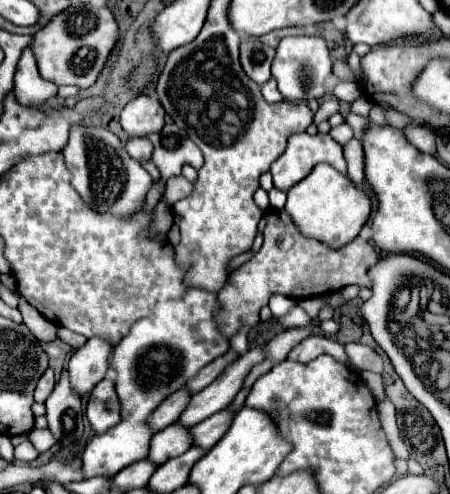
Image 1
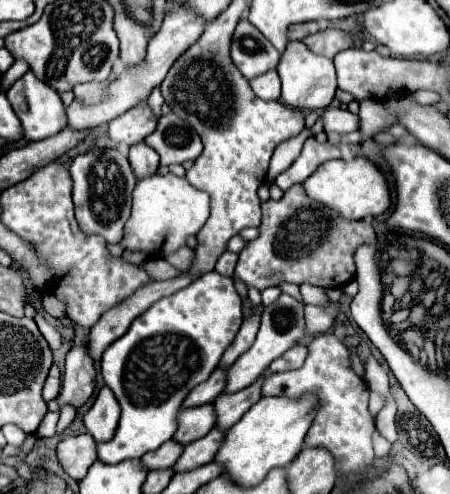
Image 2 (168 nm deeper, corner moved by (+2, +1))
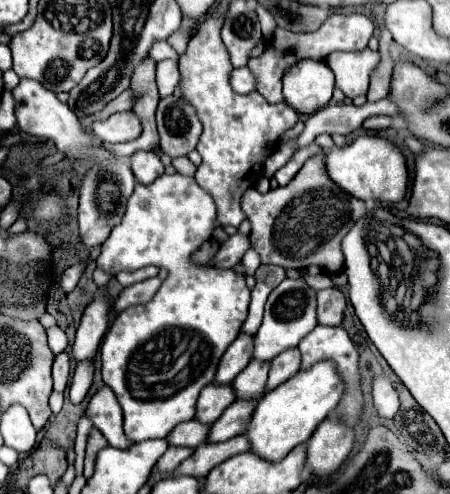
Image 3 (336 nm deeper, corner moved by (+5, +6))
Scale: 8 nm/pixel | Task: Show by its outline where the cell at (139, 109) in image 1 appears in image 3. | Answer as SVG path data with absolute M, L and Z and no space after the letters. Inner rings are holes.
M118 112L106 120L94 120L92 132L108 144L116 142L130 142L140 136L142 124L134 112Z

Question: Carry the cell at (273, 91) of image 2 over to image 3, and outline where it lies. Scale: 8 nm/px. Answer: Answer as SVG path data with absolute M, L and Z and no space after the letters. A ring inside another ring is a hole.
M246 66L244 68L234 68L232 74L230 74L230 86L238 94L248 94L256 88L256 80Z

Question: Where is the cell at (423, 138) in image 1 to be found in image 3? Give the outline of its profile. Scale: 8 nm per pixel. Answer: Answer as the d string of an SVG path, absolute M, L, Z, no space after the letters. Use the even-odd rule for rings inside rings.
M372 116L364 122L366 130L386 130L392 126L392 118L390 116Z

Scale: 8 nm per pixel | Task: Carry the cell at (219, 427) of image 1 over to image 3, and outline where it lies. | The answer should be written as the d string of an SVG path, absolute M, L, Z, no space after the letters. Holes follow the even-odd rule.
M252 360L236 378L234 378L234 390L238 398L258 398L264 394L266 378L268 378L270 362Z

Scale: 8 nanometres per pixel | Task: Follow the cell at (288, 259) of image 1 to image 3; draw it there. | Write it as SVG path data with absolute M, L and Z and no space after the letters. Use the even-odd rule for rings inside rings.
M324 152L312 156L298 176L288 186L278 186L268 194L260 194L256 188L248 188L242 196L242 210L252 222L252 248L260 254L262 264L276 264L282 268L308 268L316 264L326 274L342 270L344 256L340 250L342 238L366 214L364 200L348 196L342 188L336 188L324 172ZM294 248L298 254L294 256Z

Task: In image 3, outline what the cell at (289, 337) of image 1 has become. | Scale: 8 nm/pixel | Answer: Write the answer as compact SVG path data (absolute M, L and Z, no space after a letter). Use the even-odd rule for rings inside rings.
M338 288L318 292L318 324L340 326L346 310L346 296Z

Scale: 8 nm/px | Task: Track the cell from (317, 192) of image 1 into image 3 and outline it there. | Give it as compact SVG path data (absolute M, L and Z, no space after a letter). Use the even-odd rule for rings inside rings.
M358 136L352 144L332 148L326 156L328 176L348 194L360 200L378 200L380 204L394 204L404 200L408 190L408 164L402 150L382 136Z

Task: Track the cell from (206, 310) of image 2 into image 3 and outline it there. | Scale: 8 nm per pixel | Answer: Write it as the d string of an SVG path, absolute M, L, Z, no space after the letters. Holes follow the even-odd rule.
M164 174L150 186L136 184L128 200L122 222L112 228L102 252L96 260L98 268L113 277L122 270L133 271L142 266L164 266L168 270L158 294L146 302L122 310L108 328L102 346L102 378L118 396L124 410L124 432L130 440L142 442L152 438L166 438L176 424L196 416L196 400L200 390L214 380L218 362L226 348L236 340L248 316L250 288L242 274L222 268L206 268L192 262L192 254L206 242L216 228L216 204L212 196L202 190L194 178L182 174Z

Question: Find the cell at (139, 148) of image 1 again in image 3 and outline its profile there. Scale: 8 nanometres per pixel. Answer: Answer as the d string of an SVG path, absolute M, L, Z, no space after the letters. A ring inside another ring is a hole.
M136 152L130 158L130 168L140 184L152 184L152 180L164 174L164 164L156 152Z

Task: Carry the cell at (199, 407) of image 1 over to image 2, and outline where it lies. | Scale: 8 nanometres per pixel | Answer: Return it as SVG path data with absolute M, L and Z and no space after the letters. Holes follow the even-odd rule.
M281 295L273 305L265 307L261 313L261 325L257 331L257 339L251 345L251 349L247 353L243 353L227 371L227 383L225 383L225 391L223 393L237 393L241 389L245 389L247 385L251 385L269 365L273 359L283 355L283 345L295 343L305 335L305 319L303 319L303 303L299 303L297 299L289 297L289 295Z

